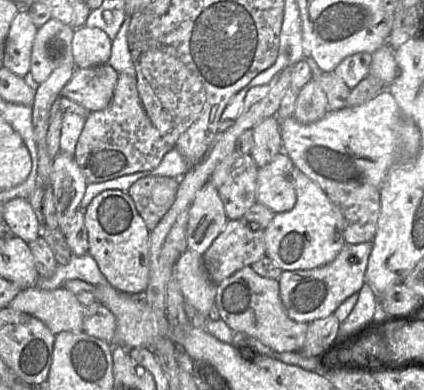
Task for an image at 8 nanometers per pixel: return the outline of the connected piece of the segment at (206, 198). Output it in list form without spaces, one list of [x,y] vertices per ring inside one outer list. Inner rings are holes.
[[[206,182],[197,192],[189,210],[188,249],[203,255],[228,221],[224,204],[216,187]]]

